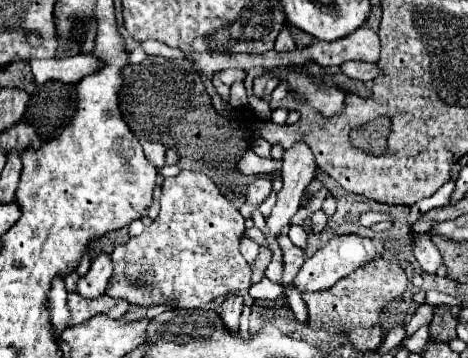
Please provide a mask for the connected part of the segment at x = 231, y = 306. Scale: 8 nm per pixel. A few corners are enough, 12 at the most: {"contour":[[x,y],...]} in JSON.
{"contour":[[230,295],[222,303],[224,325],[238,331],[242,295]]}

